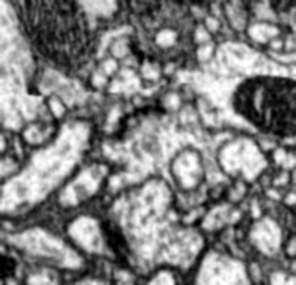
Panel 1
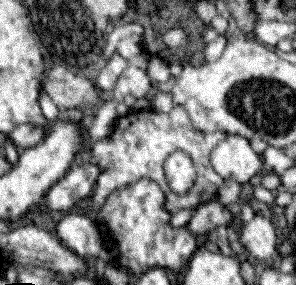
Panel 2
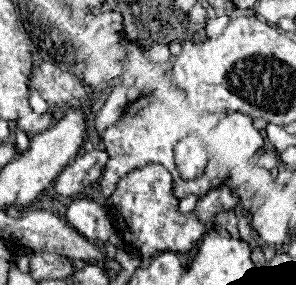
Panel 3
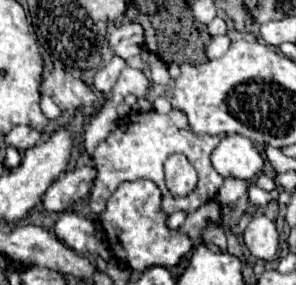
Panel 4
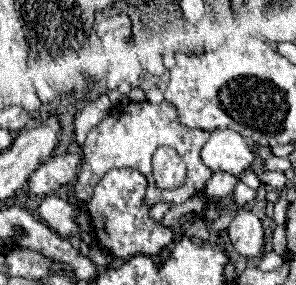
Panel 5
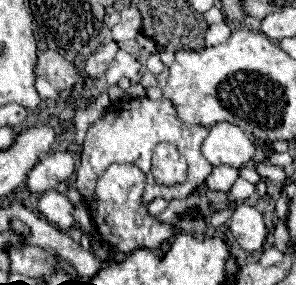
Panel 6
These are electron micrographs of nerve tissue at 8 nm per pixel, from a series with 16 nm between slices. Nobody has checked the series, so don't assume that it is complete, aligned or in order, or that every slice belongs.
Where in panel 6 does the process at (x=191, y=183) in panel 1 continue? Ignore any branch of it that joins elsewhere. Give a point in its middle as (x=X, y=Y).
(x=169, y=168)

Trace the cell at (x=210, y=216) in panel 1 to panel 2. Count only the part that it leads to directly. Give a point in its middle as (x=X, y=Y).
(x=209, y=215)

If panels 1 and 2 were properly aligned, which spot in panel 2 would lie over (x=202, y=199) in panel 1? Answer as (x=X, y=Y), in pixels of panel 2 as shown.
(x=194, y=200)

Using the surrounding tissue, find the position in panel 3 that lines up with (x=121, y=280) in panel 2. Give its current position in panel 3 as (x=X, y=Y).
(x=131, y=265)

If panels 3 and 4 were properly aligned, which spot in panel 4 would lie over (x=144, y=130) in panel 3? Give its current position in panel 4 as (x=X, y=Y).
(x=134, y=145)

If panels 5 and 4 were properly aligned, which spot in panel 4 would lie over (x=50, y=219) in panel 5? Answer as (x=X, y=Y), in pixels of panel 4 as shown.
(x=65, y=235)

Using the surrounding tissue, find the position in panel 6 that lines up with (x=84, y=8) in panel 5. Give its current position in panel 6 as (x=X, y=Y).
(x=94, y=1)

